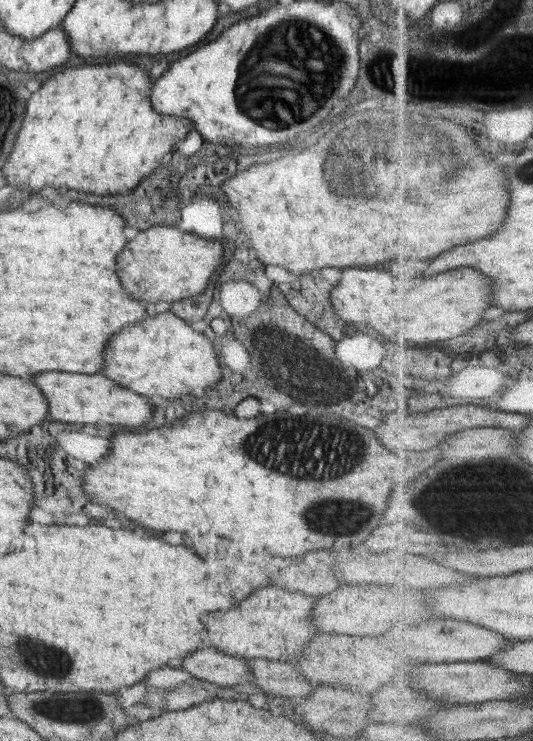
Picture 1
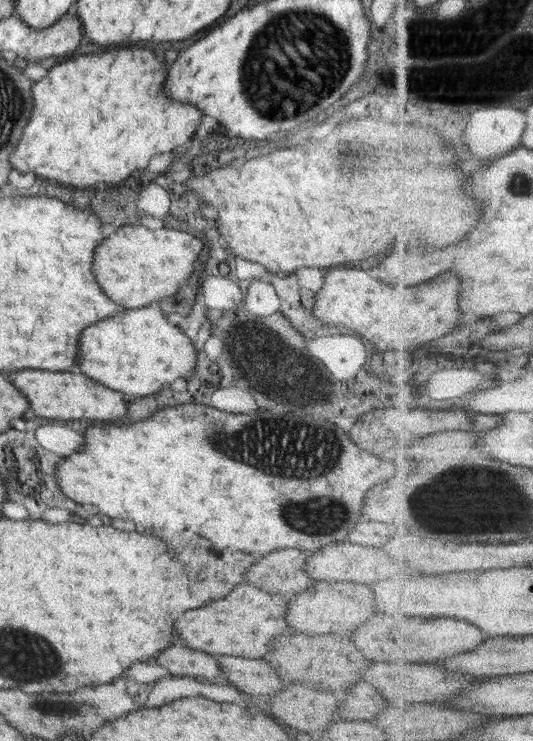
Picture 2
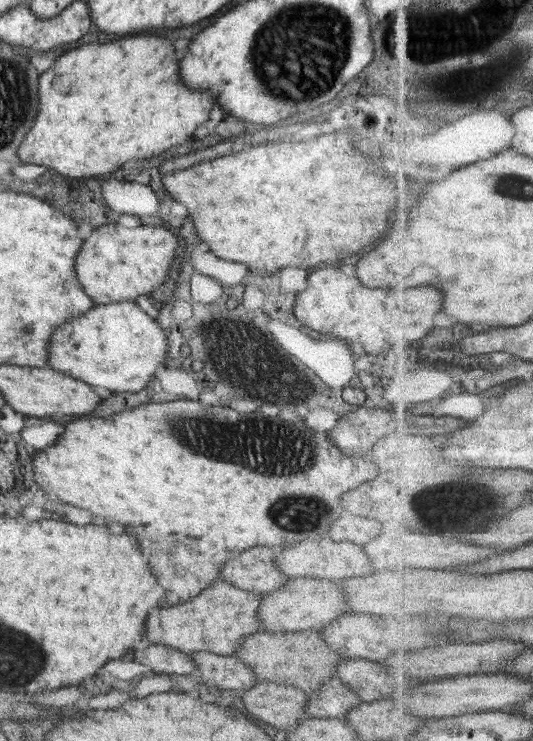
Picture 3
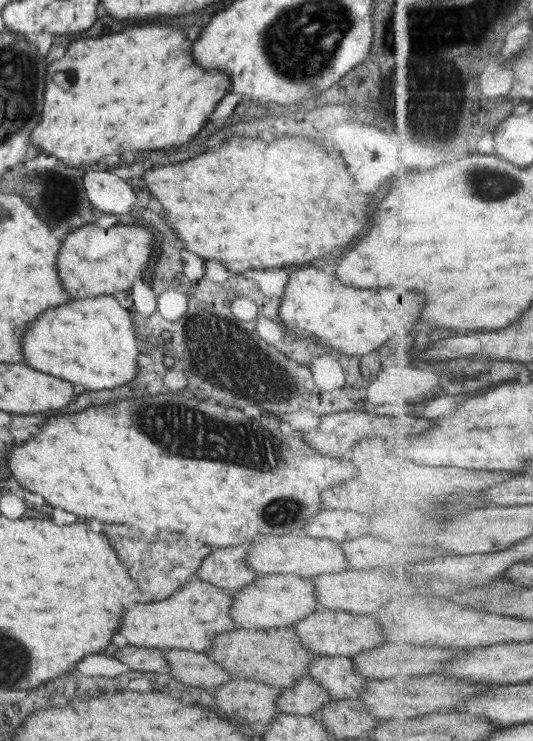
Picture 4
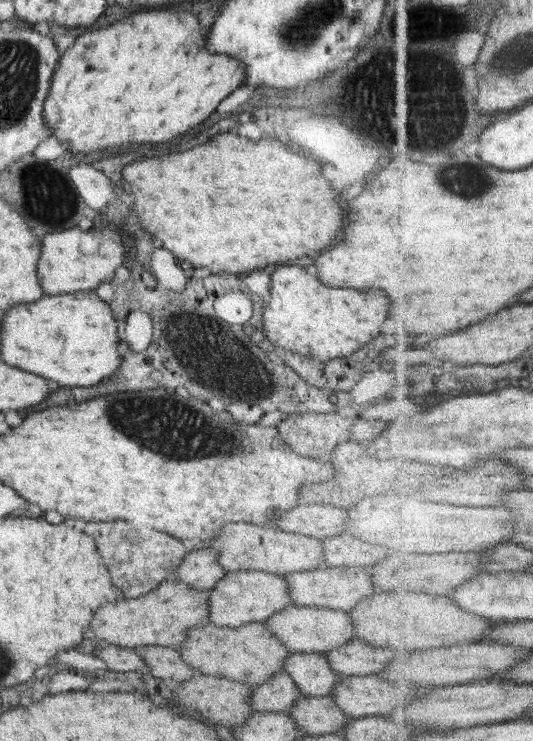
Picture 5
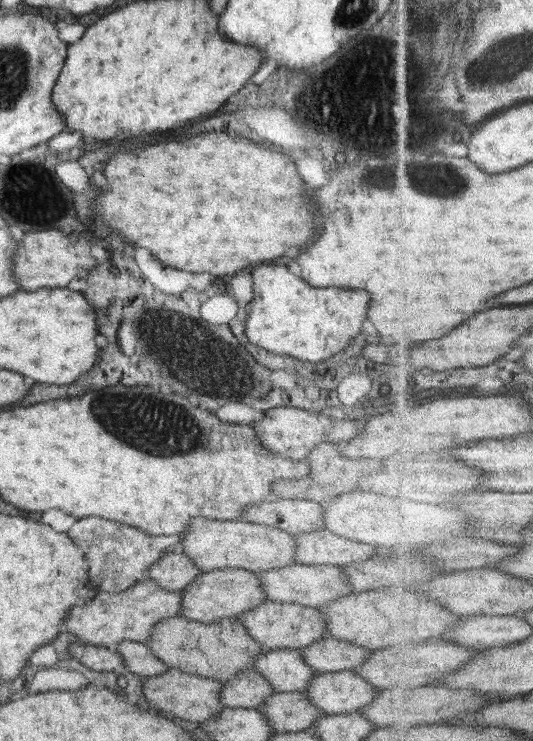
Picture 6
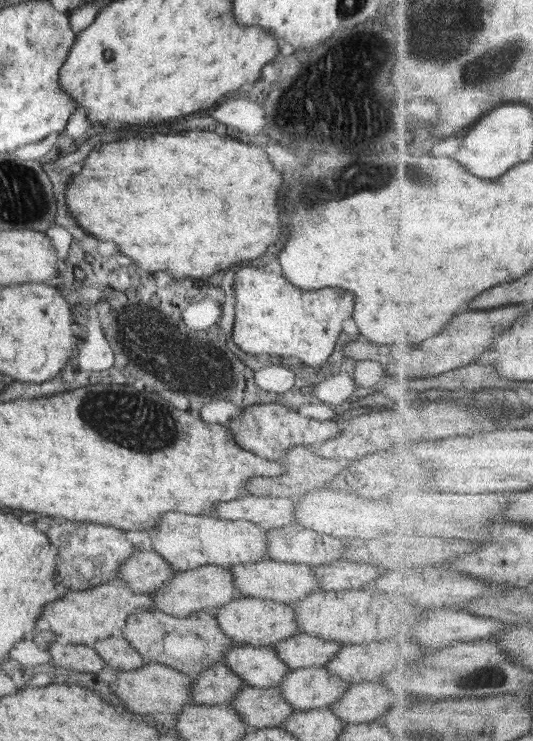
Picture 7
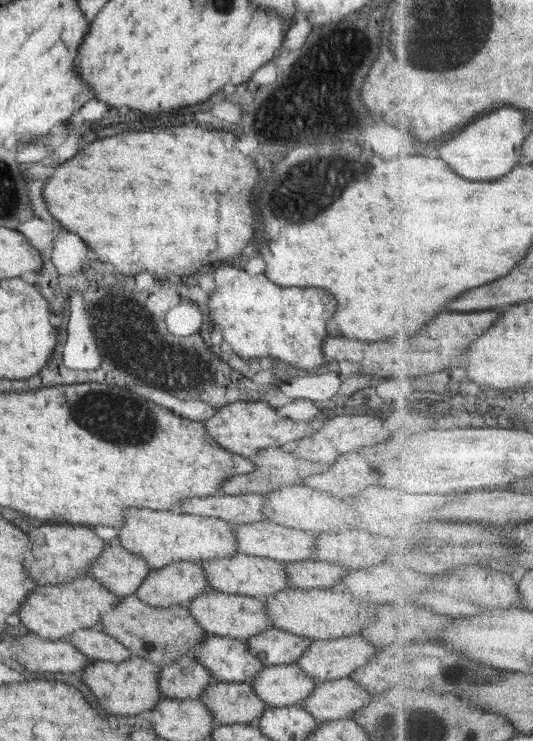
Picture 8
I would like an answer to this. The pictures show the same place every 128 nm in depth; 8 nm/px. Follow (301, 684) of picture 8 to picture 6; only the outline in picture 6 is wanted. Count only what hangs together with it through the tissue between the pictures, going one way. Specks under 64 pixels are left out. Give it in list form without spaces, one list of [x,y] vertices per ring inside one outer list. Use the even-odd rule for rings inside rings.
[[[352,670],[318,673],[310,679],[309,704],[329,713],[358,712],[376,697],[380,689]]]

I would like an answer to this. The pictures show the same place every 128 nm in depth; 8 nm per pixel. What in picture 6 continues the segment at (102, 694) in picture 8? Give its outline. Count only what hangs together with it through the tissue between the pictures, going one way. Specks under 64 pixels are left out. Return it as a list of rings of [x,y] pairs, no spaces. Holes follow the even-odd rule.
[[[170,667],[162,674],[142,678],[142,693],[150,707],[158,708],[158,712],[184,720],[199,721],[200,723],[216,717],[224,706],[220,701],[222,681],[206,679],[196,674],[188,674],[180,668]]]

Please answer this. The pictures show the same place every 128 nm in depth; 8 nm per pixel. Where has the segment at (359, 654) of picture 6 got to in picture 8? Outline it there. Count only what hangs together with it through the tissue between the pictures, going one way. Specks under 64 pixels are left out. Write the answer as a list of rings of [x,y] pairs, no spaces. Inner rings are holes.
[[[273,626],[246,640],[248,650],[264,665],[296,664],[296,659],[310,647],[314,639],[290,634]]]

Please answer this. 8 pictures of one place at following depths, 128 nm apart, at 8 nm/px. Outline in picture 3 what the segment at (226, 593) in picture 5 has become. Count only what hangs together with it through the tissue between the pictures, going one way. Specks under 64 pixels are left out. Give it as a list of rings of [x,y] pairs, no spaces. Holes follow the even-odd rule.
[[[290,577],[276,591],[264,593],[258,605],[258,618],[262,618],[262,626],[272,632],[302,630],[317,632],[324,625],[334,623],[334,619],[340,615],[350,612],[346,604],[346,594],[338,590],[336,583],[309,577]]]

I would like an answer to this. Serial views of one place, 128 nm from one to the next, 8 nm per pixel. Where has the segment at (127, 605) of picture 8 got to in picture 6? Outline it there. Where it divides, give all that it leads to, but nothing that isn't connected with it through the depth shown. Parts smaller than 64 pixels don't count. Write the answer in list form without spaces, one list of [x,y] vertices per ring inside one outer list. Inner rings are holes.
[[[182,616],[164,618],[152,627],[146,644],[151,653],[168,666],[215,681],[225,681],[244,669],[254,668],[256,655],[266,652],[256,640],[252,640],[238,617],[211,623],[192,621]]]

